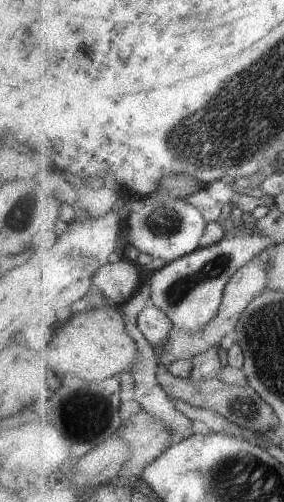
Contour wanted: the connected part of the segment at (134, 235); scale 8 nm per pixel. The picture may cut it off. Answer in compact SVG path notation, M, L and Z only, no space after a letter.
M146 198L142 200L144 207L140 211L132 211L130 216L125 216L126 221L126 243L132 245L138 249L139 252L148 254L152 258L160 257L167 263L177 260L192 251L200 248L200 241L202 241L202 235L206 231L206 227L209 223L206 223L202 211L198 207L194 207L186 200L180 199L180 201L172 201L172 203L164 203L164 201L152 201L152 199Z

